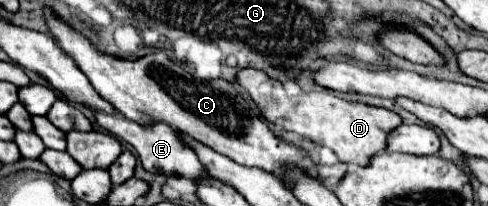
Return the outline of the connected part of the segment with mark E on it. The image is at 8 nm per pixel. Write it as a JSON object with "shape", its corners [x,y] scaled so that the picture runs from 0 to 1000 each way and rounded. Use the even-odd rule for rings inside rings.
{"shape":[[[191,539],[191,558],[215,636],[236,655],[240,675],[252,675],[252,684],[268,694],[281,723],[285,772],[289,772],[289,791],[301,830],[375,850],[391,879],[408,879],[412,859],[428,850],[420,830],[420,811],[408,791],[400,733],[383,704],[383,684],[371,675],[350,617],[342,617],[342,597],[318,597],[318,617],[285,617],[285,597],[268,597],[268,578],[252,578],[252,558],[244,558],[244,539],[236,539],[236,558],[219,558],[211,539]]]}

